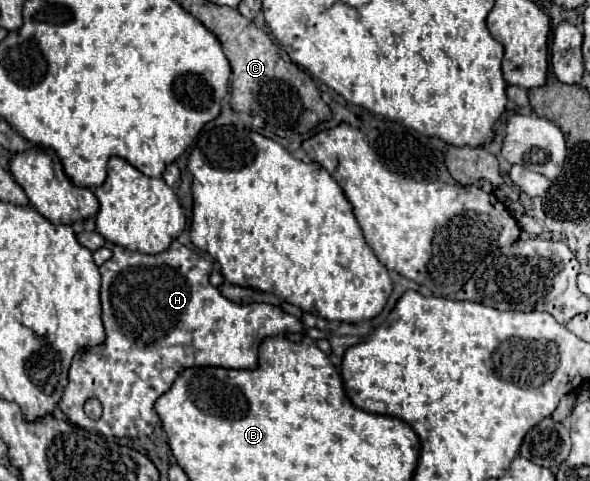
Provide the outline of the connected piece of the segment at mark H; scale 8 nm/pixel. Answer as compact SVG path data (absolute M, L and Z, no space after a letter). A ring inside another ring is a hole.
M178 240L170 244L168 250L162 254L142 254L122 246L114 246L112 258L100 266L102 274L102 322L106 330L106 340L98 346L82 348L72 358L68 384L64 388L62 400L58 408L64 416L84 428L84 430L98 430L104 436L116 438L142 438L150 436L160 422L156 414L156 400L166 394L174 380L186 368L194 366L218 366L218 368L234 368L234 370L254 370L258 368L258 348L264 338L270 336L284 336L284 334L304 334L304 324L278 306L272 304L232 304L210 284L208 276L212 270L212 262L186 246ZM96 398L100 400L104 414L100 420L90 420L84 414L84 402Z

